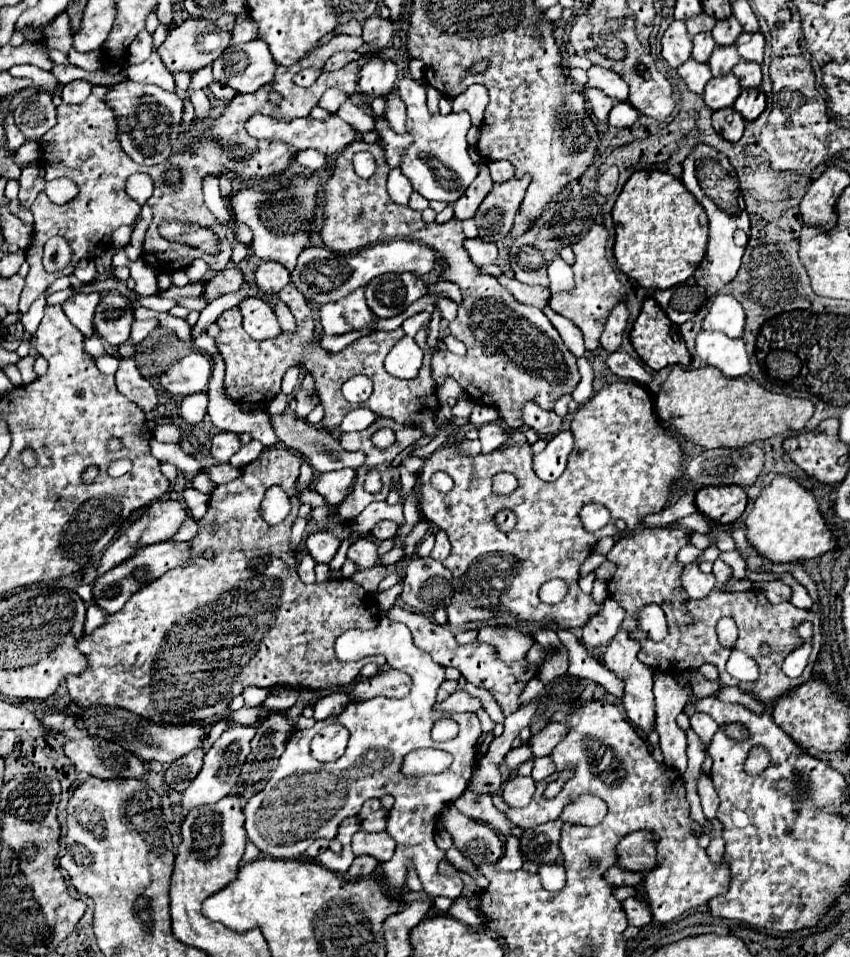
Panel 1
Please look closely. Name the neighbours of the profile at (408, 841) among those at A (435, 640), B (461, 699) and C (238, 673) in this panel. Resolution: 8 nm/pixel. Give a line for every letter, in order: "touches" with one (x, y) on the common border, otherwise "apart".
A: touches (413, 640)
B: touches (460, 711)
C: touches (347, 630)

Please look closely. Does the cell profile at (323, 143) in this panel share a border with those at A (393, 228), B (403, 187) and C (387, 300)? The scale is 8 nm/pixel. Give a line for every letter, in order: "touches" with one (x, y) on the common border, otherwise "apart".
A: touches (347, 146)
B: apart
C: apart

